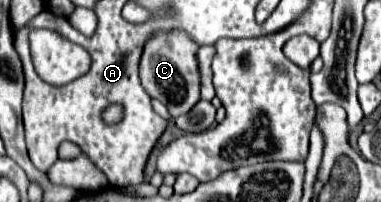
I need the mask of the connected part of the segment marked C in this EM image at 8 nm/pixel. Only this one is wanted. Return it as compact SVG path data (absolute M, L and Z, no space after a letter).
M160 32L144 46L140 62L140 80L144 90L166 104L170 118L186 114L200 100L200 72L196 68L196 50L198 46L184 36L184 32Z

